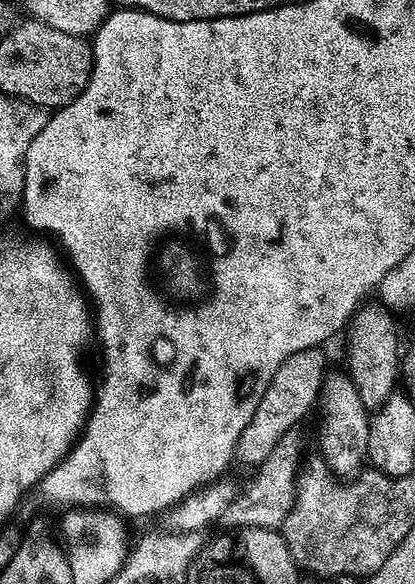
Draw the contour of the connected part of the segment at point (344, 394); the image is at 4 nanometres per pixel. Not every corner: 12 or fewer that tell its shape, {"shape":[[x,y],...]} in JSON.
{"shape":[[347,373],[317,395],[316,444],[327,471],[361,471],[368,409]]}

